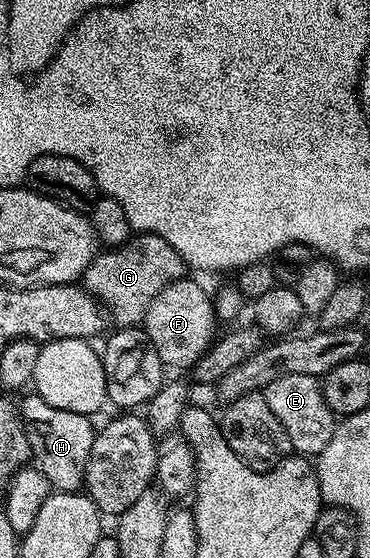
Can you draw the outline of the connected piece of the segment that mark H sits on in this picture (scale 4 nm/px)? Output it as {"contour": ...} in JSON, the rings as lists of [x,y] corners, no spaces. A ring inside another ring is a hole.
{"contour":[[[30,394],[21,400],[21,420],[25,425],[31,442],[34,463],[43,472],[50,487],[56,492],[79,492],[84,487],[83,475],[89,462],[89,454],[93,450],[93,442],[97,435],[96,425],[91,425],[92,417],[81,413],[71,413],[69,410],[58,409],[45,402],[45,398]]]}

